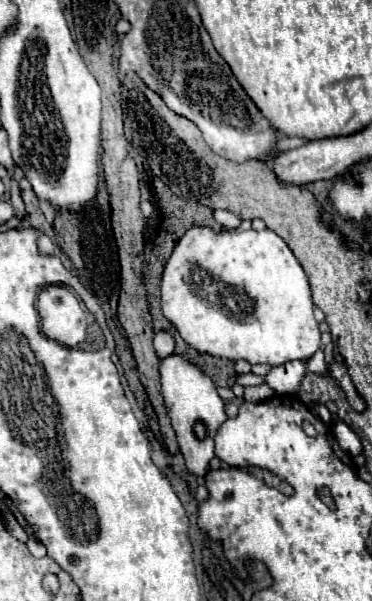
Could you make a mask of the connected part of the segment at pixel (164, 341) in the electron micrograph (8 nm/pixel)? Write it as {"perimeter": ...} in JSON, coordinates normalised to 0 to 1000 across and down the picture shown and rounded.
{"perimeter":[[[452,549],[419,552],[419,559],[414,559],[414,579],[419,579],[419,589],[430,596],[457,592],[468,586],[468,562],[462,562],[462,556]]]}

